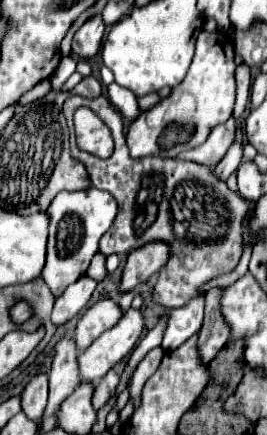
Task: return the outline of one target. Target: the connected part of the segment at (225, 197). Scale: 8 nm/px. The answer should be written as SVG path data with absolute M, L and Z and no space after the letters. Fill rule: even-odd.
M70 95L64 101L64 117L66 117L68 129L70 132L70 152L71 156L78 161L82 161L86 165L86 171L92 179L92 185L96 189L104 189L108 193L114 195L114 199L118 201L118 215L112 224L112 227L100 239L100 251L104 255L110 253L128 253L136 247L142 247L148 241L154 239L162 239L168 241L172 247L172 255L170 261L166 263L164 271L160 271L160 279L158 285L154 285L152 295L154 301L158 301L160 305L172 309L172 307L182 307L188 305L188 301L192 301L194 297L202 295L202 287L206 283L210 283L212 279L230 273L242 255L242 243L244 243L244 219L248 215L248 203L238 197L236 193L232 193L226 183L218 181L212 175L212 169L204 169L204 165L196 165L192 161L184 161L184 159L162 159L162 157L142 157L142 159L132 159L126 147L126 137L124 137L124 123L122 123L122 115L116 111L116 107L106 99L106 97L96 97L96 99L86 99L80 95ZM84 105L90 107L112 131L114 137L114 153L108 159L100 159L94 155L88 155L84 151L78 149L75 138L75 130L73 124L74 111Z

